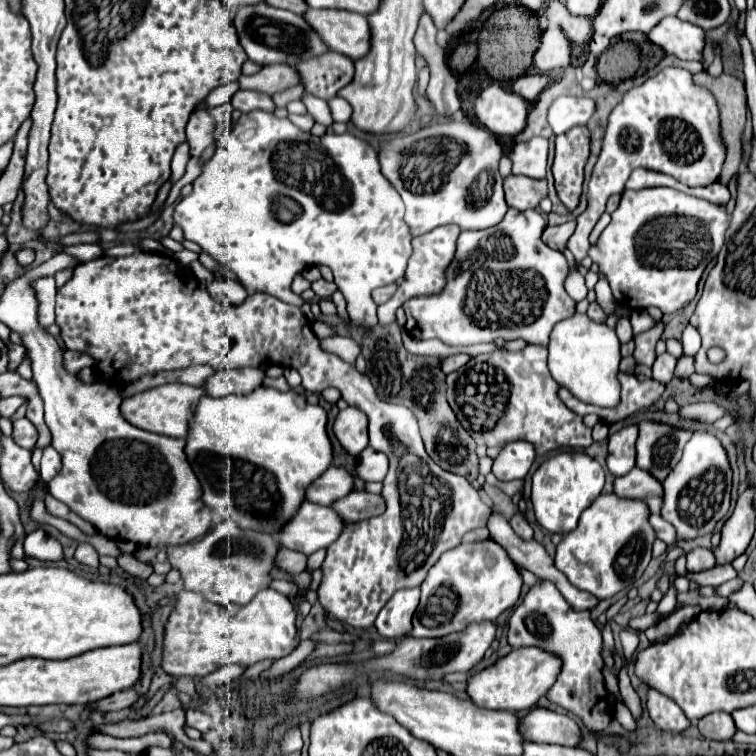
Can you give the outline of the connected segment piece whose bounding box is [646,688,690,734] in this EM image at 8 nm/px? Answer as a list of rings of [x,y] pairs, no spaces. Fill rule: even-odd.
[[[648,688],[648,702],[646,702],[646,706],[648,706],[650,718],[654,720],[656,728],[660,728],[660,730],[682,734],[690,726],[688,718],[680,710],[680,706],[676,706],[674,700],[670,700],[668,696],[658,694],[652,688]]]

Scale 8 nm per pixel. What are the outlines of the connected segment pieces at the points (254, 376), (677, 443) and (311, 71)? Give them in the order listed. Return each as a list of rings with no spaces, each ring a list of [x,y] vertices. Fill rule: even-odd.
[[[238,368],[238,370],[216,370],[204,382],[204,392],[208,396],[226,396],[226,394],[248,394],[262,384],[264,372],[258,368]]]
[[[640,422],[640,436],[636,442],[636,466],[648,470],[658,480],[664,480],[670,470],[680,462],[684,444],[692,436],[692,428],[670,426],[662,422]]]
[[[328,52],[320,54],[320,58],[300,62],[300,66],[294,66],[294,70],[300,74],[300,82],[308,94],[330,100],[352,80],[354,62],[344,54]]]

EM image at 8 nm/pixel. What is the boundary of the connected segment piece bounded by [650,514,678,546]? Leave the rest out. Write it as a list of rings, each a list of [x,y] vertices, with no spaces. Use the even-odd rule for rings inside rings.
[[[652,514],[650,516],[650,524],[654,526],[654,530],[656,530],[656,534],[658,534],[658,538],[660,540],[664,540],[668,546],[672,546],[672,544],[676,544],[676,528],[670,524],[670,522],[666,522],[662,516],[658,516],[658,514]]]

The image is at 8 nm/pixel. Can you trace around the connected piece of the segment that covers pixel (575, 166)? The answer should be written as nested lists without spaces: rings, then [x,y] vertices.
[[[586,126],[556,136],[556,156],[552,164],[554,186],[562,204],[572,212],[578,206],[584,180],[584,164],[590,154],[590,134]]]

